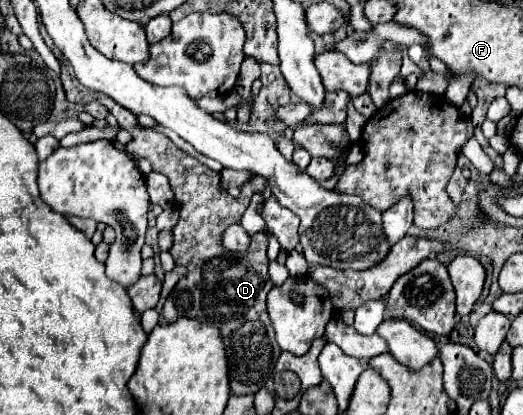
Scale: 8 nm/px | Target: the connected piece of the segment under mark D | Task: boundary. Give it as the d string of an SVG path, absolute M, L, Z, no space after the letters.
M40 25L40 33L46 41L46 45L52 49L56 59L60 61L60 79L66 91L68 101L72 103L90 103L100 101L110 109L110 113L118 119L120 127L130 131L132 139L124 145L126 155L136 159L148 159L152 163L152 171L158 171L170 179L170 185L176 193L176 209L180 209L180 221L174 227L174 245L170 249L170 255L174 257L176 265L184 265L188 269L188 275L176 283L172 293L168 295L162 317L168 323L178 321L180 317L192 317L208 325L216 325L222 335L222 343L226 349L228 359L228 379L230 379L230 393L232 395L254 395L258 393L268 375L272 375L272 367L276 365L276 359L280 357L282 349L278 347L274 339L274 329L270 325L268 313L266 313L266 295L272 289L270 277L268 277L268 235L264 231L252 235L250 249L244 255L236 255L226 251L220 245L220 237L224 229L232 223L238 223L250 203L250 197L256 191L264 189L264 177L250 179L242 191L240 197L230 197L228 191L220 189L220 173L212 171L210 167L202 165L198 159L190 157L182 149L178 149L164 133L158 133L154 129L146 129L138 123L138 117L120 107L114 99L90 91L82 87L70 67L70 63L60 55L60 51L54 47L52 39L46 35L44 27Z

